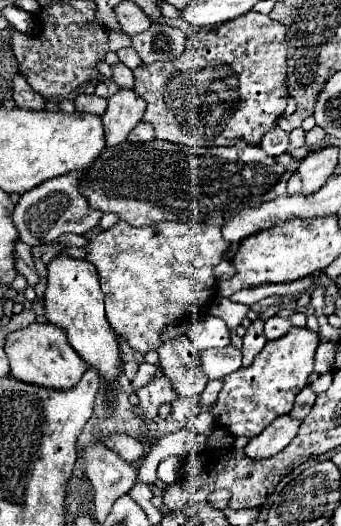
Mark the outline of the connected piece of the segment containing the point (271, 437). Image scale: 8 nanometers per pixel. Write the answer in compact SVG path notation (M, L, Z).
M279 416L273 420L261 434L253 436L245 446L245 454L249 458L271 458L281 452L297 434L301 420L293 420L289 416Z

